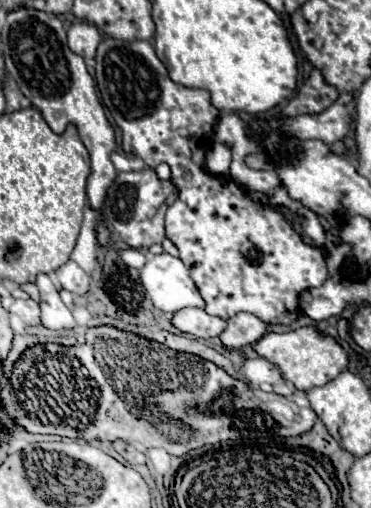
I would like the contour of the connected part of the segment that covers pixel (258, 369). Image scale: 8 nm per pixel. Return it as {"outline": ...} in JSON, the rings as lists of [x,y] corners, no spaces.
{"outline":[[[254,358],[254,360],[244,360],[242,364],[242,374],[246,376],[246,380],[252,384],[252,386],[258,386],[258,384],[280,384],[282,380],[282,374],[280,370],[266,362],[264,358]]]}

